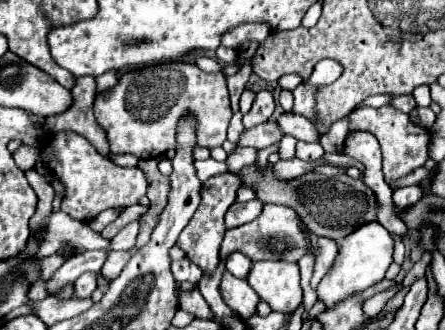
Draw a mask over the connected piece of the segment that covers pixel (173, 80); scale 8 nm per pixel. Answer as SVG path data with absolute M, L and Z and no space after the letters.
M187 62L155 64L155 66L149 66L149 68L137 68L137 70L125 72L125 74L121 76L121 80L117 82L115 88L111 88L111 90L107 90L107 92L103 92L103 94L99 94L99 96L95 98L95 120L97 120L97 124L107 132L111 152L113 152L113 154L133 154L133 156L137 156L137 158L141 158L141 160L145 160L145 158L159 158L159 156L163 156L169 148L175 148L175 128L177 128L179 118L181 118L183 114L187 114L187 112L191 112L191 114L197 118L197 146L210 148L221 146L227 138L227 129L231 116L233 115L230 107L229 90L227 90L227 84L225 84L225 76L223 76L223 74L207 74L207 72L199 70L195 64L187 64Z

